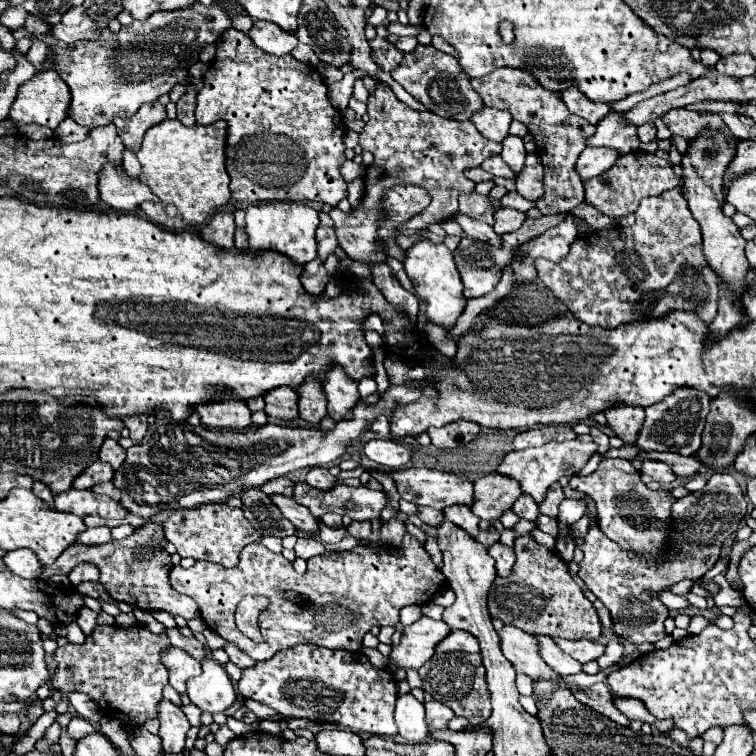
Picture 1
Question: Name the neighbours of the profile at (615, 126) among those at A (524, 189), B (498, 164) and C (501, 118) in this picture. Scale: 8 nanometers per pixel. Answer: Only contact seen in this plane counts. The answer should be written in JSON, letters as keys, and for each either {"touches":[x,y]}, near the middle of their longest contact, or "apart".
{"A":"apart","B":"apart","C":"apart"}

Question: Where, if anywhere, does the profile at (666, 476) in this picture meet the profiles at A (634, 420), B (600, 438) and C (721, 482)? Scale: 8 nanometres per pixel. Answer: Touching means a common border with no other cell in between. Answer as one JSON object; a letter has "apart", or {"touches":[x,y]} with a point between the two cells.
{"A":"apart","B":"apart","C":"apart"}

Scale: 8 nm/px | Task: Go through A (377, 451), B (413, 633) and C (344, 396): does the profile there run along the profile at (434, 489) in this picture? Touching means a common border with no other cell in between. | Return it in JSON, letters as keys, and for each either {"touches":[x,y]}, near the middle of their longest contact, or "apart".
{"A":{"touches":[396,469]},"B":"apart","C":"apart"}

